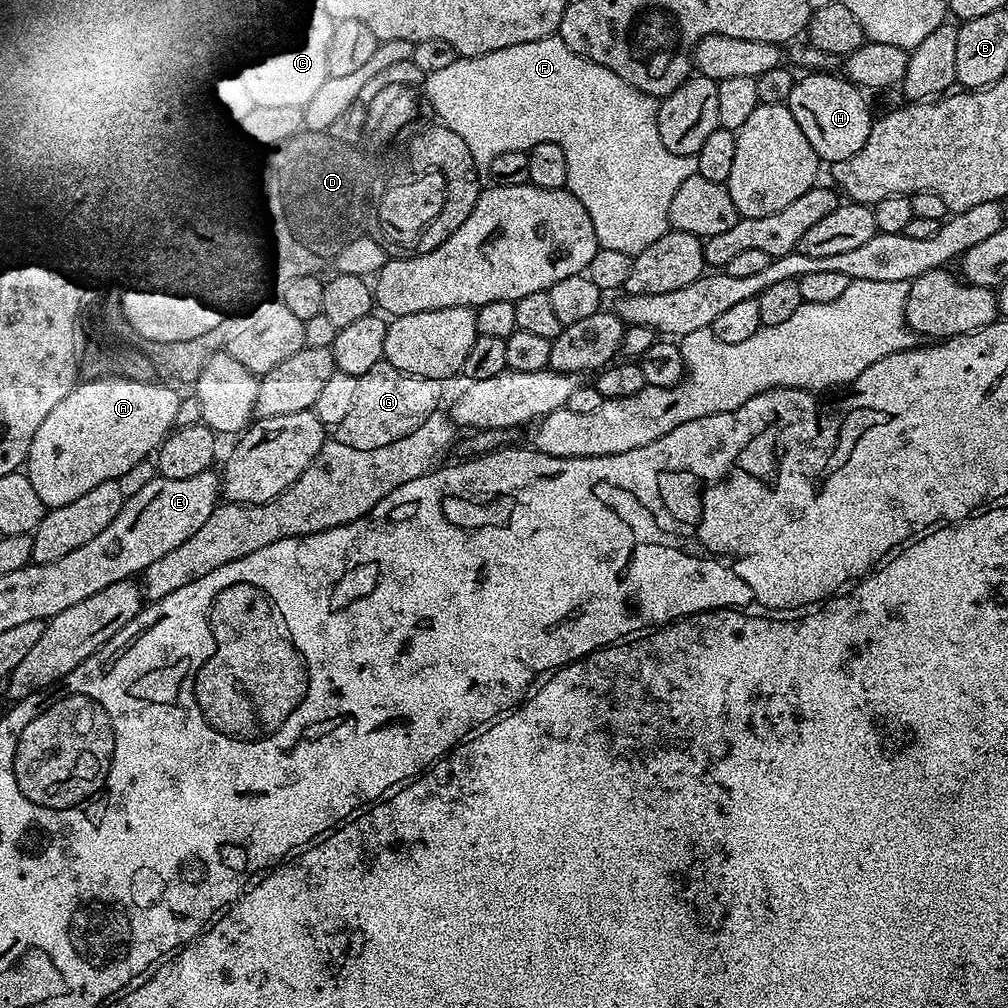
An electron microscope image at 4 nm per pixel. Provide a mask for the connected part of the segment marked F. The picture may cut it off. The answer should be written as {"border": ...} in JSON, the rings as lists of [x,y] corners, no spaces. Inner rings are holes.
{"border":[[[553,34],[534,42],[522,42],[518,46],[506,46],[502,50],[494,50],[490,54],[457,58],[454,62],[450,62],[450,66],[446,66],[446,70],[427,73],[422,85],[422,92],[428,95],[433,110],[440,115],[439,123],[443,127],[454,130],[454,134],[459,134],[461,138],[466,138],[466,146],[470,146],[470,154],[474,154],[476,164],[482,170],[486,170],[490,166],[490,162],[494,162],[494,158],[498,158],[498,154],[506,154],[506,150],[514,150],[515,148],[527,150],[538,146],[538,142],[554,142],[558,146],[562,146],[562,151],[566,153],[566,166],[568,167],[566,187],[569,192],[574,194],[574,198],[578,198],[578,202],[582,202],[582,206],[586,206],[586,214],[590,214],[590,222],[594,222],[597,245],[606,250],[622,250],[622,254],[630,254],[633,258],[642,250],[646,250],[646,246],[650,246],[669,231],[668,215],[670,214],[670,202],[674,198],[674,190],[678,190],[678,186],[682,186],[682,182],[686,182],[686,178],[695,176],[698,170],[696,155],[670,154],[670,150],[666,150],[666,146],[662,146],[662,137],[658,134],[657,97],[630,86],[630,82],[618,78],[618,74],[614,74],[614,70],[606,70],[606,66],[593,60],[587,60],[585,56],[574,54],[574,50],[570,50],[570,46],[566,46],[566,42],[559,34]]]}

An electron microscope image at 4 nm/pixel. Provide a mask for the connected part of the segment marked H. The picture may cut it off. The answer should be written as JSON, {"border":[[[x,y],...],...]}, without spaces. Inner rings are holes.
{"border":[[[813,72],[797,79],[794,90],[790,90],[787,106],[790,114],[794,114],[794,122],[802,126],[802,134],[806,134],[821,161],[845,160],[866,146],[874,113],[868,109],[868,100],[864,96],[867,95],[840,74]]]}

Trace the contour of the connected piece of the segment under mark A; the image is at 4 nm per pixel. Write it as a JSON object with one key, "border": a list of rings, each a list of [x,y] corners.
{"border":[[[104,377],[101,380],[77,383],[46,419],[38,426],[38,434],[30,442],[30,450],[26,461],[26,474],[30,478],[30,486],[42,498],[45,509],[66,506],[66,502],[74,502],[74,498],[82,498],[86,490],[94,490],[98,482],[119,480],[130,466],[138,466],[138,462],[149,459],[163,444],[169,432],[177,427],[175,418],[178,413],[181,393],[175,387],[164,382],[128,381],[122,377]]]}

